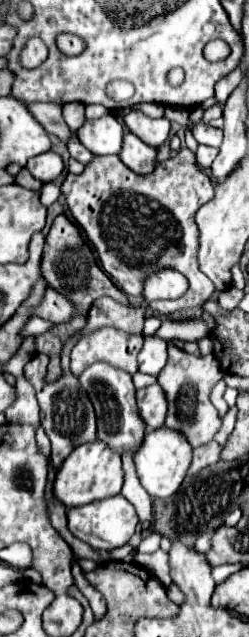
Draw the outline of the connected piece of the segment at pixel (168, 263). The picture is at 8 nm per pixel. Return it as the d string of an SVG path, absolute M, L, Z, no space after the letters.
M184 147L178 151L176 157L170 157L168 161L160 161L156 165L156 169L150 175L138 175L130 169L126 169L126 165L122 165L118 155L106 155L106 157L94 157L94 161L90 165L86 165L86 169L80 175L72 175L68 173L64 183L62 183L62 193L66 197L68 209L72 213L72 217L78 221L78 225L84 229L86 237L90 239L90 243L94 245L100 261L102 261L102 269L108 271L108 275L116 281L116 285L130 297L142 297L142 289L144 289L144 281L158 273L160 269L174 269L180 271L190 287L188 291L174 301L152 301L150 309L162 317L172 317L174 313L180 313L184 309L196 309L200 307L200 317L204 319L204 323L208 325L208 333L214 331L214 317L210 313L204 311L204 303L212 297L214 293L214 283L198 269L196 263L196 251L198 251L198 227L194 223L194 215L196 211L208 203L214 197L214 187L208 175L204 175L194 159L194 153Z

